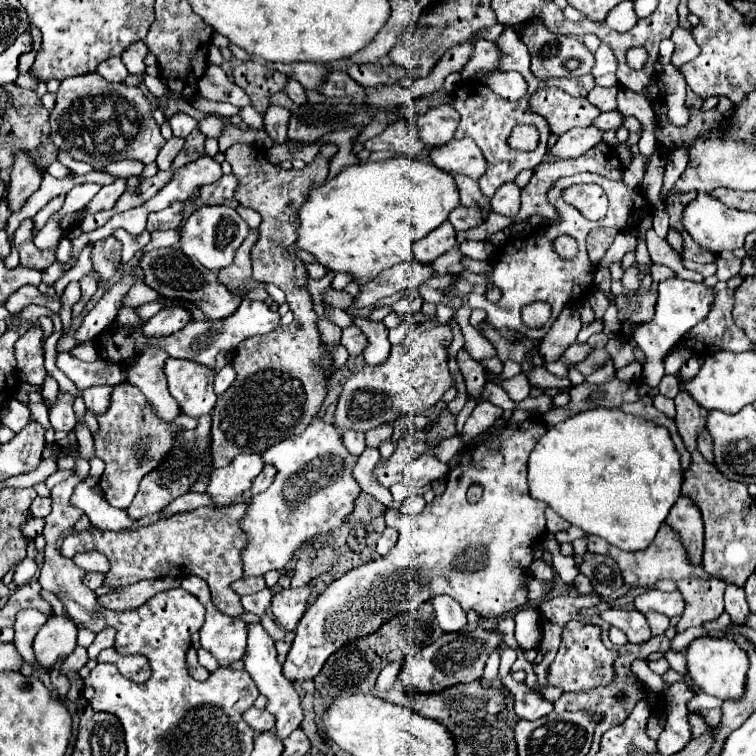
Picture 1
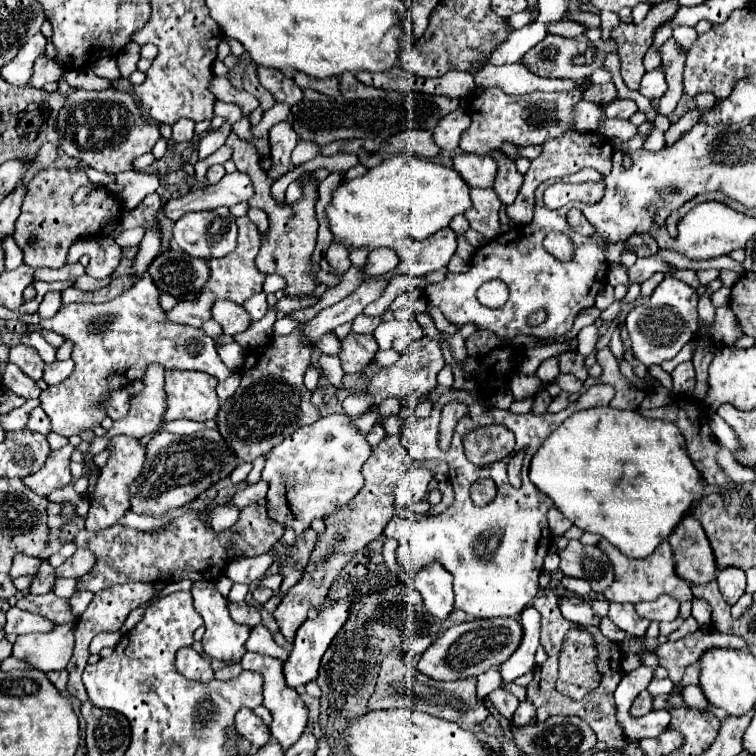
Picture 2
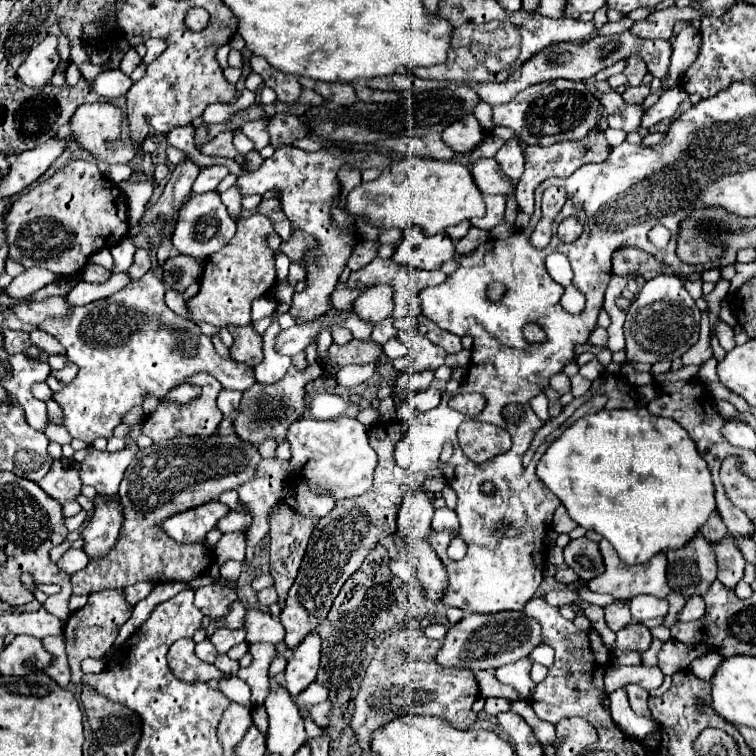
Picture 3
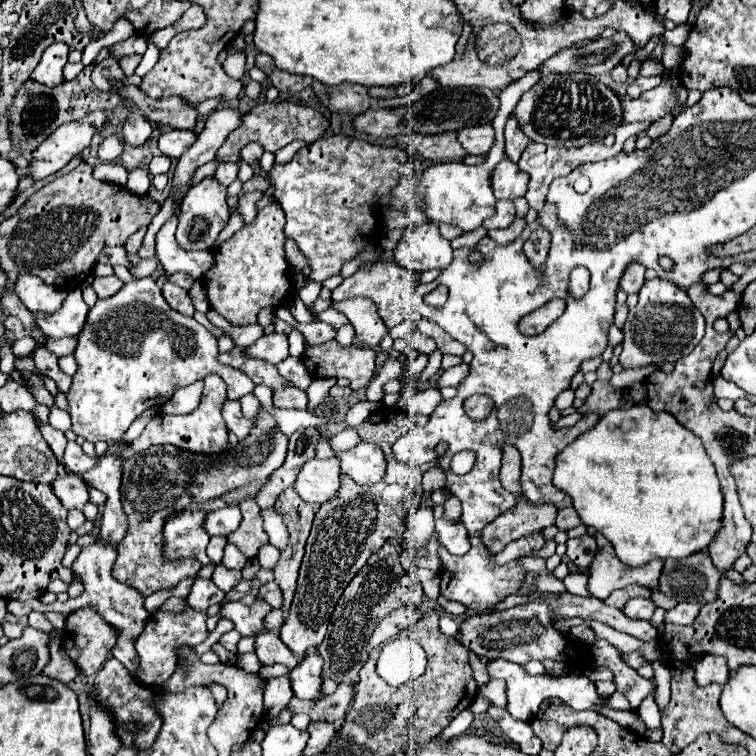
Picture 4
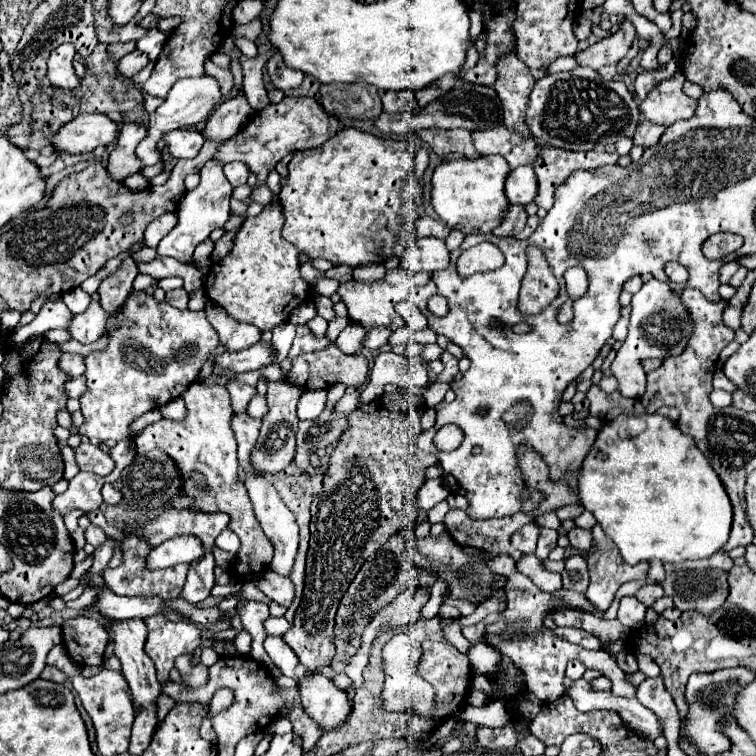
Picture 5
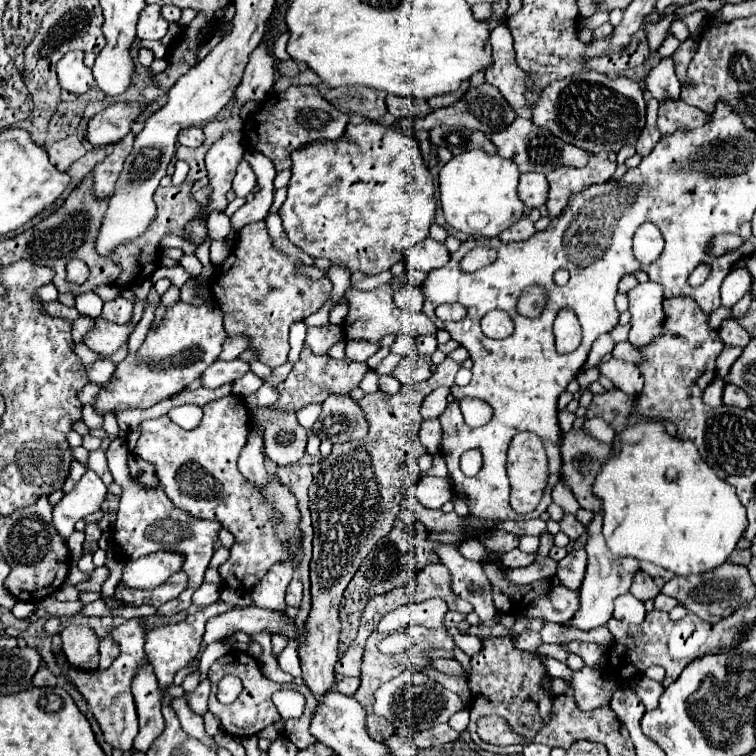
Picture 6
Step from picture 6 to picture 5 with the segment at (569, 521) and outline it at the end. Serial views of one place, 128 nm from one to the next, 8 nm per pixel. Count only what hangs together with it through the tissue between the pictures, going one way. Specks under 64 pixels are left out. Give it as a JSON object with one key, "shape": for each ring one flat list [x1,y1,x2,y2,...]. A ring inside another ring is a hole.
{"shape":[[574,528,568,532,568,540,570,546,576,548,578,552,588,552,594,546,594,538,590,530,582,530,582,528]]}

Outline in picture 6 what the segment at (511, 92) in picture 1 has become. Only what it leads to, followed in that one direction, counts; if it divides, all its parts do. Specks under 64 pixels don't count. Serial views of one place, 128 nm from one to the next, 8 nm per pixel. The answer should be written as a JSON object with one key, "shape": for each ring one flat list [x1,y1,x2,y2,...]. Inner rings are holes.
{"shape":[[660,100,658,108,658,128,662,134,676,132,676,130,690,130,706,124,708,114,700,112,682,100]]}

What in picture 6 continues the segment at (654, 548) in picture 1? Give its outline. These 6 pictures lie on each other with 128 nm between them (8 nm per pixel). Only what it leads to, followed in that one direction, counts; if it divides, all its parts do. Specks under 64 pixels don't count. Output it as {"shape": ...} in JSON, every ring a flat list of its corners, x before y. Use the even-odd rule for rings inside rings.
{"shape":[[598,512,588,526,586,552,588,552,588,568,586,568,586,576,584,576,584,582,582,582,582,588,580,588,580,610,576,612,576,616,568,624,568,626,576,626,580,630,590,630,590,628,602,626,612,618,614,598,618,598,620,594,626,594,630,590,632,578,640,568,640,564,634,558,620,558,620,556,614,558,612,552,608,552,608,544,602,536,602,512],[600,558,612,558,610,560,612,568,610,568,608,574,600,572]]}

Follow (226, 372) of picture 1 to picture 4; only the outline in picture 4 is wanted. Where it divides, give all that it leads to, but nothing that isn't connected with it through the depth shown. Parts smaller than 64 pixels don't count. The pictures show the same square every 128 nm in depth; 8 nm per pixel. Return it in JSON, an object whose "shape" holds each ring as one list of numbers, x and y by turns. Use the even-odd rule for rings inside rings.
{"shape":[[226,400,224,402,222,418,224,418,228,430,238,436,238,440,244,440,250,434,250,430,254,428,254,422,248,422,246,418,242,418,240,402,238,400]]}

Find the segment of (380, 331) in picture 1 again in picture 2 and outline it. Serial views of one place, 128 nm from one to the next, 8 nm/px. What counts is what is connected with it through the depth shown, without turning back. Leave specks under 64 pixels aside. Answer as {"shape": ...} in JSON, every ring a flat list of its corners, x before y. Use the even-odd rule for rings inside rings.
{"shape":[[356,316,356,320,352,322,352,330,358,332,358,334,372,334,378,326,380,326,380,318,378,316],[378,350,378,356,374,356,374,362,378,366,392,366,398,358,400,358,400,354,394,350]]}

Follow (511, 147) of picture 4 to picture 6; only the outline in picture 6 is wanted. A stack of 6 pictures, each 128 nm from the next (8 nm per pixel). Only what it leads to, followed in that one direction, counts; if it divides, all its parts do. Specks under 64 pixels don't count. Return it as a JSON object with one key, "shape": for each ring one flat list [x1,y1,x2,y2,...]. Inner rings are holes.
{"shape":[[500,24,490,34,492,44,492,68,486,72,486,82,496,86,500,94,506,98,506,102,512,106,512,110,528,108,526,92,532,86,532,80,528,80,528,74,516,64,514,54,514,40,506,24]]}

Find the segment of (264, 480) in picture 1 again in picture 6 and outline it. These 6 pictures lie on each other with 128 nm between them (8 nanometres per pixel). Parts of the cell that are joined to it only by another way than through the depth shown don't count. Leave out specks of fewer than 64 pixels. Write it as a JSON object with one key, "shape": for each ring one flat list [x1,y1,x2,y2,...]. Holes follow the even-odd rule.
{"shape":[[152,552,140,560,128,562,122,582,130,588,156,588,166,582,184,564,180,552]]}

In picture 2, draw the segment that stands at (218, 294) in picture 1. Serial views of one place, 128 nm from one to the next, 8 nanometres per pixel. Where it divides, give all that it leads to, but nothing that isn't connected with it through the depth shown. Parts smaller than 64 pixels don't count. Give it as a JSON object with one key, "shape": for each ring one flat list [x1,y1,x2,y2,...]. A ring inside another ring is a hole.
{"shape":[[186,252,158,254,148,266,148,272,154,284,160,288,160,292,166,292,176,298,178,298,178,288,180,292,184,292,184,284,190,284,192,290,200,292,200,288,204,288,210,276,208,262,192,258],[216,300,212,306,212,318,222,326,224,334,242,332,250,326,250,316,240,304,232,304,230,300]]}

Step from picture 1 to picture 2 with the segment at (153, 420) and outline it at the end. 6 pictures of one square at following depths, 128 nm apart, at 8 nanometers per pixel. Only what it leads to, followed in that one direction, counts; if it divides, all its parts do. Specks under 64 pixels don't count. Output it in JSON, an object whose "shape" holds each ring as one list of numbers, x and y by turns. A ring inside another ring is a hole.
{"shape":[[112,436,108,446,110,450,110,458,106,462,106,466,100,470,100,480,96,484,96,492,94,492,94,500,90,504,90,512,86,518,86,528,88,530,102,530,108,526,114,526,122,514,130,508,130,492,128,486,132,484,132,480,136,480,136,476,142,472,144,466,144,456,146,456,146,448,140,444,138,438,132,436]]}

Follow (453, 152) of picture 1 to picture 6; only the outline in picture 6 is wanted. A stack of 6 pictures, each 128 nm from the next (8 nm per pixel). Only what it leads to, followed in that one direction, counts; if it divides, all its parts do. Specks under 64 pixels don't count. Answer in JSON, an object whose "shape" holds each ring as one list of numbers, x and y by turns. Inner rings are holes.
{"shape":[[536,172,522,174,518,182,518,194,526,208,540,208,548,198,548,182,544,174,536,174]]}

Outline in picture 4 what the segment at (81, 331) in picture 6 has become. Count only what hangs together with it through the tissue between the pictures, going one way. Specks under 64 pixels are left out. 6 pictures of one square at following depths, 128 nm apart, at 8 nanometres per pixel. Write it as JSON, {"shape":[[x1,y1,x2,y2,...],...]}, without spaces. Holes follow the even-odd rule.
{"shape":[[20,274,16,278,14,292,30,312,42,312,42,314,56,312,56,308,60,308,60,304,66,298,66,290,48,286,32,274]]}

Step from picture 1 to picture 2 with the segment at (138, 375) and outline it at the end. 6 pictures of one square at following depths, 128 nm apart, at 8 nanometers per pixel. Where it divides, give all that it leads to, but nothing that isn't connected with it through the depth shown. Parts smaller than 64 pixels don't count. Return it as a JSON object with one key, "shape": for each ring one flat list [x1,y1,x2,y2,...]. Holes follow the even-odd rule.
{"shape":[[150,364,144,372,144,390,132,398,128,416,114,422,112,430,106,434,126,434,134,438,142,438,146,434,152,434,160,428,162,416,166,412,166,400,164,400,164,368,160,364]]}

